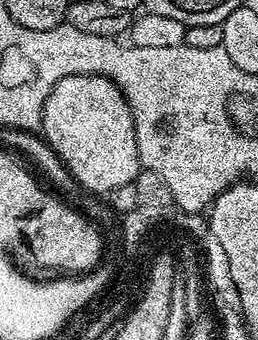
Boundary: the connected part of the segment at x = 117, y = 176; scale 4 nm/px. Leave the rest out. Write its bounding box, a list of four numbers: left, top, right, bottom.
[39,74,142,195]

